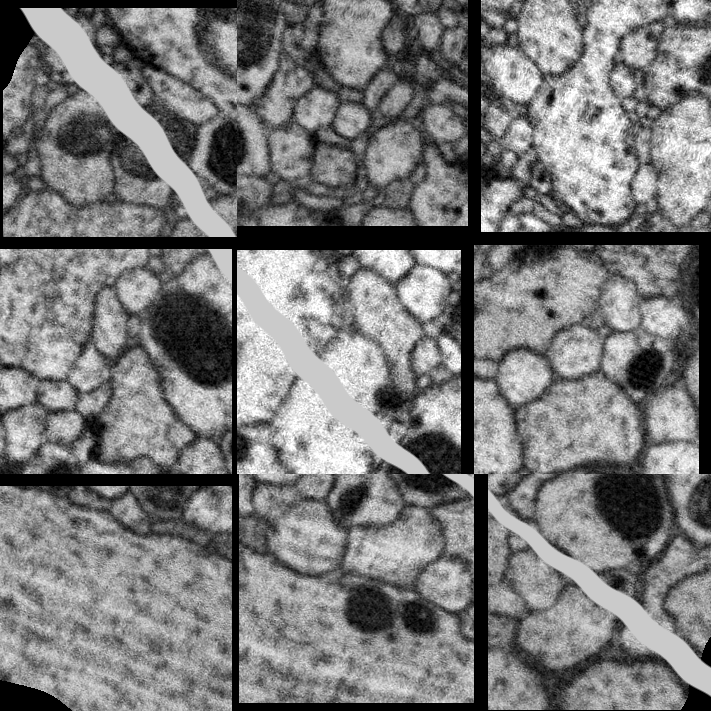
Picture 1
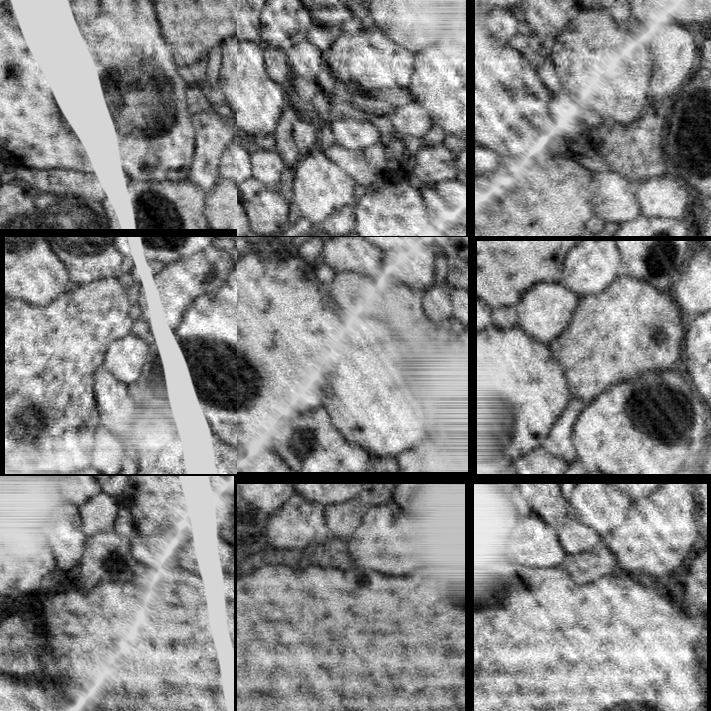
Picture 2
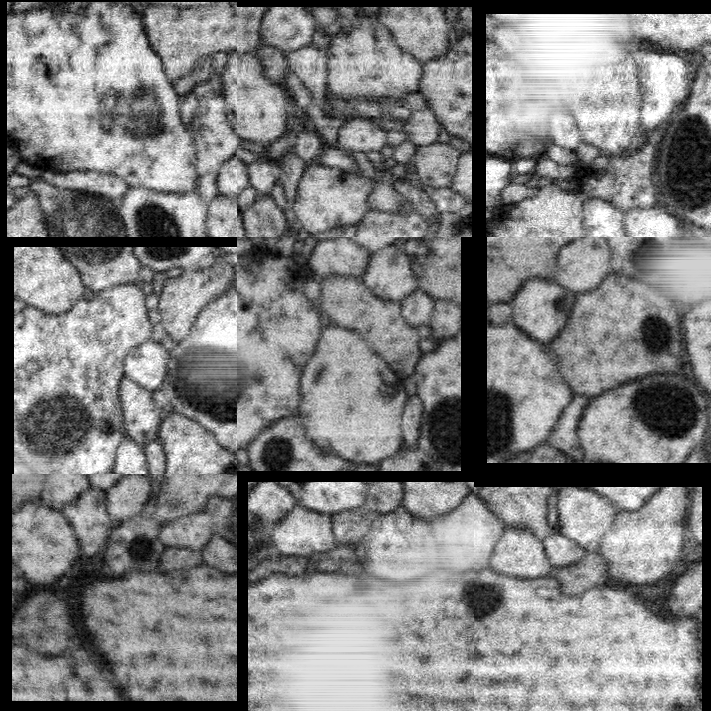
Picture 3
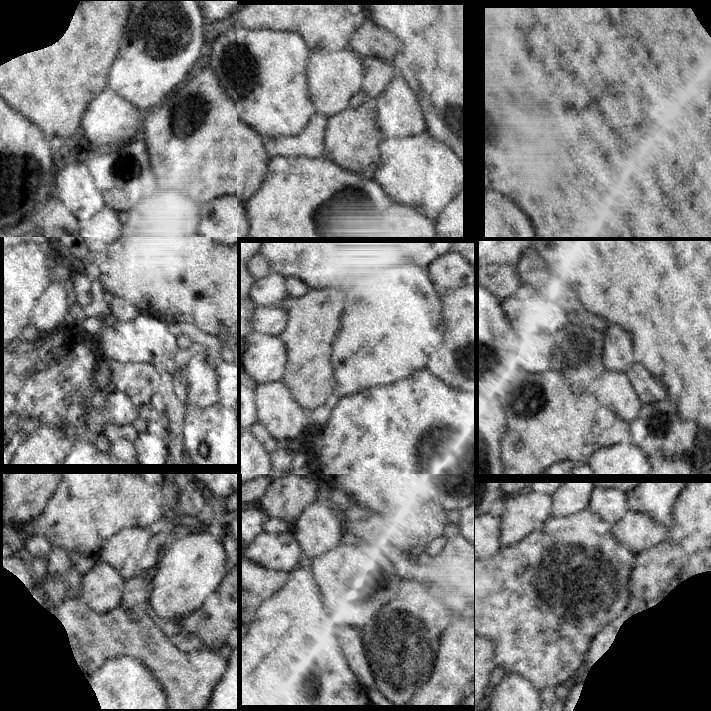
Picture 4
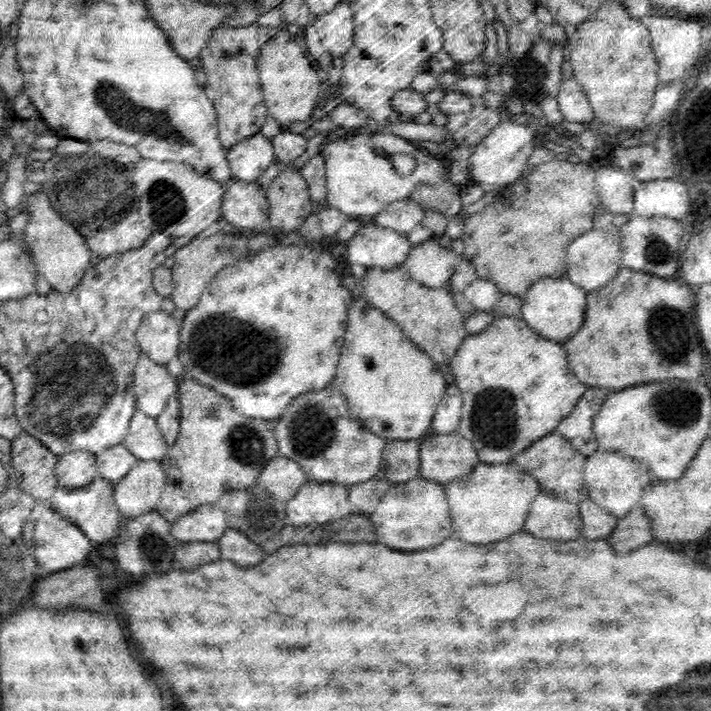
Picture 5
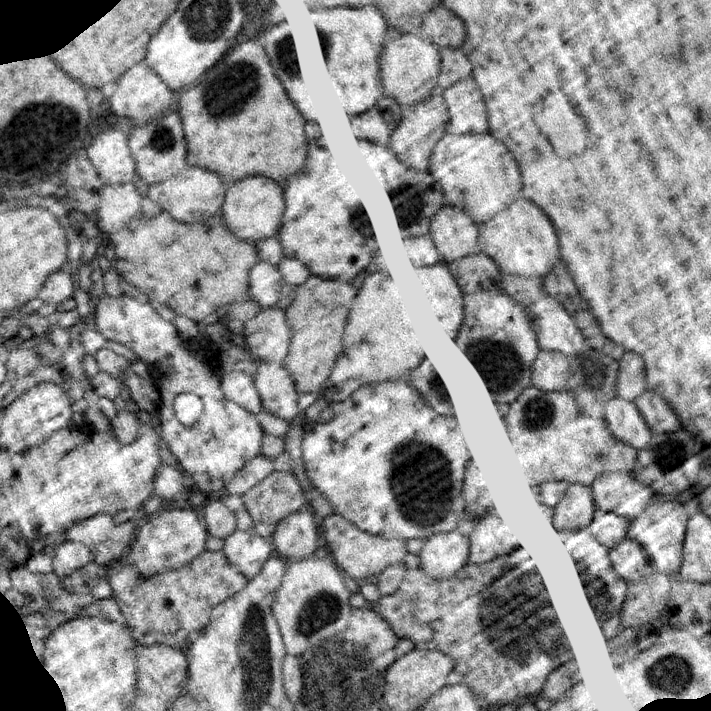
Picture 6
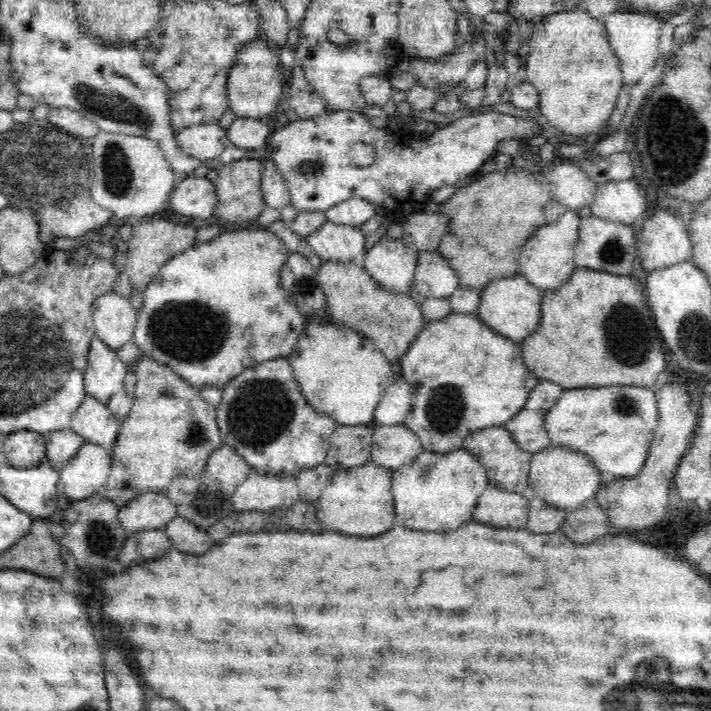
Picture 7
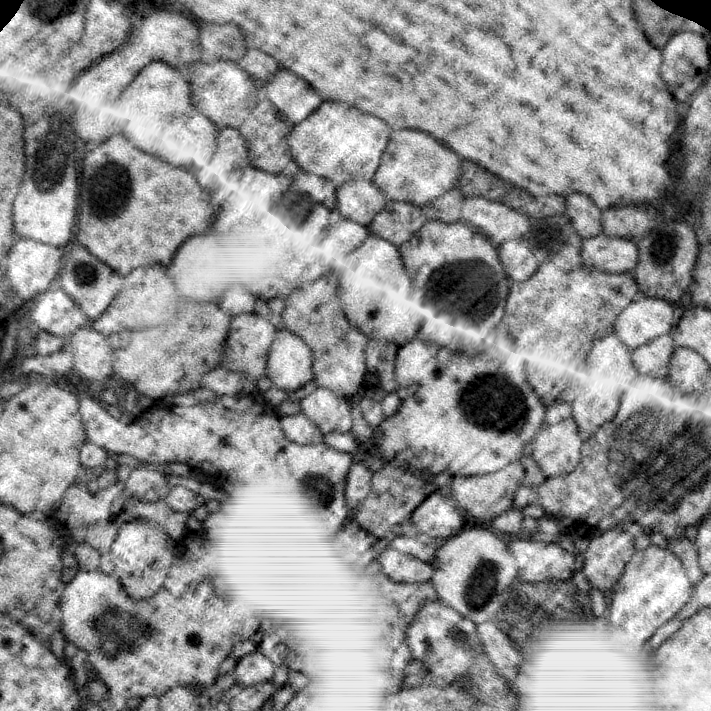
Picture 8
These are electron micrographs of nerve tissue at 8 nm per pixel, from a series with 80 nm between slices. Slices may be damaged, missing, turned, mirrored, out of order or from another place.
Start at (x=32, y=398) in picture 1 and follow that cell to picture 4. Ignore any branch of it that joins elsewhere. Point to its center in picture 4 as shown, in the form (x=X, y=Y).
(x=636, y=530)

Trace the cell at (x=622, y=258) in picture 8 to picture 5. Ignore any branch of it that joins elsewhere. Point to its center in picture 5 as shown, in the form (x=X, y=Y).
(x=208, y=523)

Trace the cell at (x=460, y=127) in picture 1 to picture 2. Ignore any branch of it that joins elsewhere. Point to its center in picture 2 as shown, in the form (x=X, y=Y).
(x=354, y=134)

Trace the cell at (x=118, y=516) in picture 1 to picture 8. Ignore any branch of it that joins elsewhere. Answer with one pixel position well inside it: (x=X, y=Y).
(x=585, y=217)

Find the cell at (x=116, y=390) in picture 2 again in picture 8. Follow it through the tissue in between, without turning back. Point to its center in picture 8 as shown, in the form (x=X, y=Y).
(x=598, y=402)

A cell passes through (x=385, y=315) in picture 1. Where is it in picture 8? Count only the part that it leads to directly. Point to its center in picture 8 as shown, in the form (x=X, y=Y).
(x=312, y=312)

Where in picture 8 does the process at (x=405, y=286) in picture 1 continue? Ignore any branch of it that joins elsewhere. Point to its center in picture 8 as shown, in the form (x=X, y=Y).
(x=288, y=366)

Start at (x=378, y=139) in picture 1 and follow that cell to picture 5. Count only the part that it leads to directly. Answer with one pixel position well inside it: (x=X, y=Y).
(x=361, y=183)

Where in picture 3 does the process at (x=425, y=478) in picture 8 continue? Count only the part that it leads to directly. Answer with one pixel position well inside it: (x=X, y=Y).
(x=265, y=223)

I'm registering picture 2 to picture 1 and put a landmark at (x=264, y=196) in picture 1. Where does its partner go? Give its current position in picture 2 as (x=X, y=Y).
(x=228, y=259)

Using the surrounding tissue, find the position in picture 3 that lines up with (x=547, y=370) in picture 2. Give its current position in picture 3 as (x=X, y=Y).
(x=546, y=362)

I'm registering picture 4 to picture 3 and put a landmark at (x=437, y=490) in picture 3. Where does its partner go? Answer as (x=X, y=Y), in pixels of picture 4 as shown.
(x=405, y=230)

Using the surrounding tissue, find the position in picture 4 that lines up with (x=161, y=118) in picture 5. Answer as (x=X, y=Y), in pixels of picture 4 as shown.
(x=298, y=647)

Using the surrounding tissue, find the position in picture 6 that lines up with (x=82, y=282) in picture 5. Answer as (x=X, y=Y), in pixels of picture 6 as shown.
(x=427, y=650)

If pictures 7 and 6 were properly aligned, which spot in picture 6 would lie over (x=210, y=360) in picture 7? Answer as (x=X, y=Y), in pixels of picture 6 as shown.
(x=438, y=446)

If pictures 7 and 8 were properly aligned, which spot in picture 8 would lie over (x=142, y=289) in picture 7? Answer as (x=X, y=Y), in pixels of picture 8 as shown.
(x=517, y=465)

